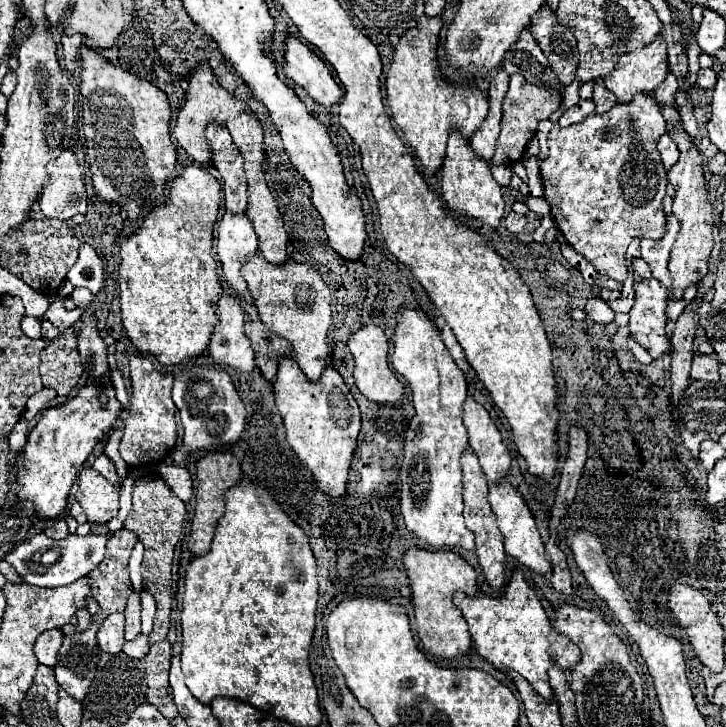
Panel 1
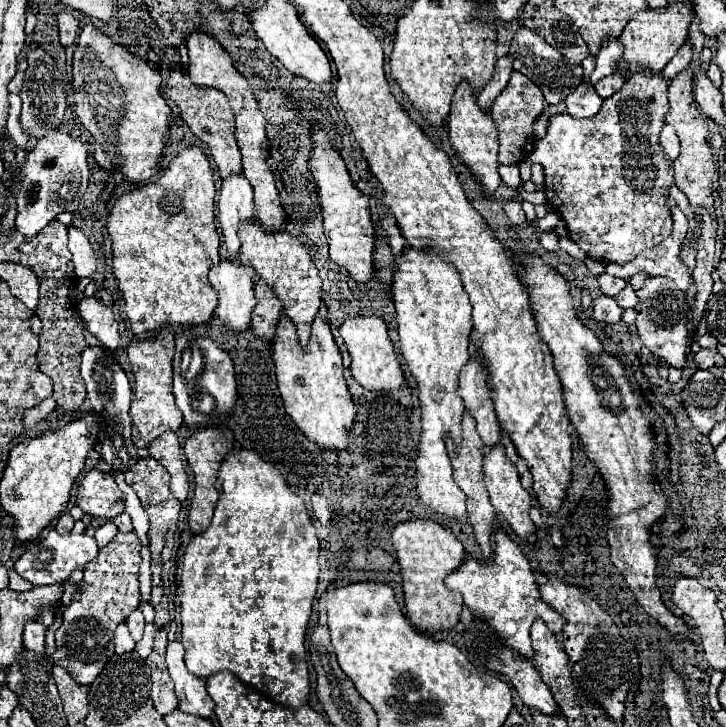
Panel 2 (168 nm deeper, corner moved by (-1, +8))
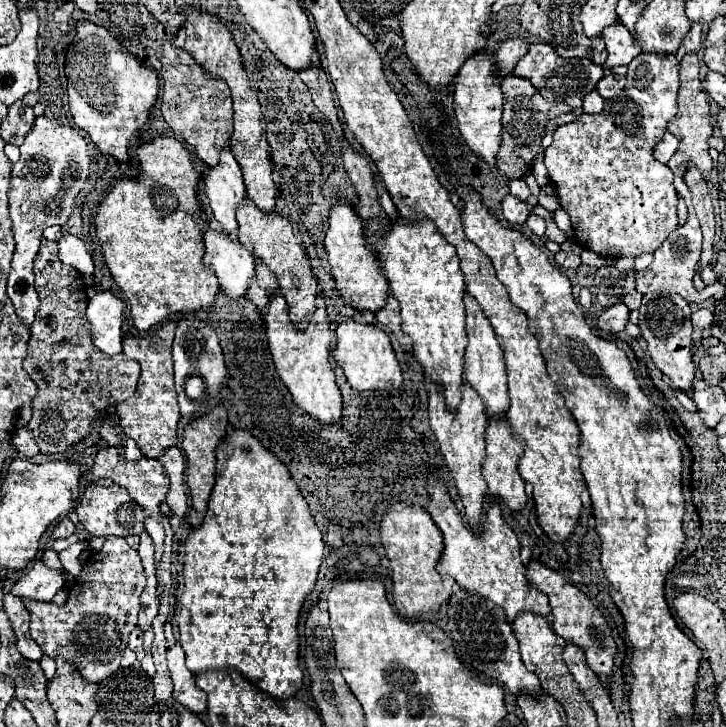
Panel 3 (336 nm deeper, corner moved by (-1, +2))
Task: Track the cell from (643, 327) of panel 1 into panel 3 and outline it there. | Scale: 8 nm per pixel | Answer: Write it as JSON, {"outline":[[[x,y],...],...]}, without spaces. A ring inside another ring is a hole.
{"outline":[[[653,292],[645,294],[639,308],[639,328],[641,336],[647,342],[647,352],[653,358],[655,366],[671,378],[673,388],[683,392],[691,390],[695,364],[691,358],[691,308],[679,294],[673,292]]]}

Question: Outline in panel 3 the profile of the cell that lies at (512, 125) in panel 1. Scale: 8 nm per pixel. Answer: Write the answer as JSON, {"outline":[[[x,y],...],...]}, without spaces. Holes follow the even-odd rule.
{"outline":[[[509,74],[503,78],[501,90],[503,90],[503,100],[505,100],[503,104],[503,144],[497,154],[497,168],[505,172],[507,178],[521,178],[533,166],[533,158],[539,152],[541,138],[545,136],[547,120],[559,114],[571,112],[573,108],[569,108],[567,104],[549,104],[533,88],[533,84],[529,84],[525,78],[517,78],[515,74]]]}

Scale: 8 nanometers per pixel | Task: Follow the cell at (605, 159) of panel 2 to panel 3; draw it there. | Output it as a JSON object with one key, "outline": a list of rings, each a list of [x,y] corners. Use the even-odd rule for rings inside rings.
{"outline":[[[639,54],[627,70],[627,84],[615,96],[605,100],[601,114],[581,114],[577,120],[557,126],[553,144],[545,148],[545,168],[559,198],[561,208],[571,216],[575,240],[603,258],[637,258],[645,252],[655,252],[665,238],[677,228],[677,192],[673,188],[673,172],[667,164],[653,158],[653,146],[665,134],[667,122],[677,114],[679,64],[675,56]]]}

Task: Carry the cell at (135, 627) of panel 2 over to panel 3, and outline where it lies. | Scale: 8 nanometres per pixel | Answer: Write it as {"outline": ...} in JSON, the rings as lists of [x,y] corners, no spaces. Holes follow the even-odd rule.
{"outline":[[[139,626],[129,636],[129,648],[137,654],[139,660],[145,656],[145,650],[143,650],[143,630]]]}

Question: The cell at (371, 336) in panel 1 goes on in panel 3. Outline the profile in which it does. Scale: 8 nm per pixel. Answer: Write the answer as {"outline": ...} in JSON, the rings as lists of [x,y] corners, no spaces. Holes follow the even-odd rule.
{"outline":[[[343,320],[337,326],[337,346],[335,346],[333,354],[337,356],[337,364],[347,372],[349,384],[353,388],[357,388],[359,392],[363,392],[363,390],[395,392],[403,382],[401,368],[399,368],[393,348],[391,348],[389,336],[373,324],[365,324],[365,322],[357,322],[357,320]]]}

